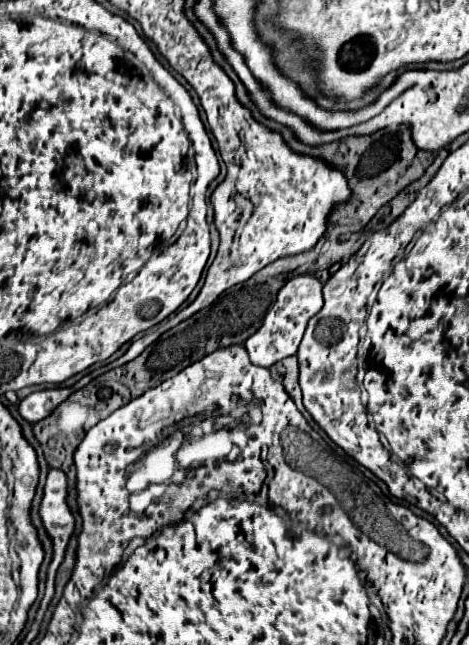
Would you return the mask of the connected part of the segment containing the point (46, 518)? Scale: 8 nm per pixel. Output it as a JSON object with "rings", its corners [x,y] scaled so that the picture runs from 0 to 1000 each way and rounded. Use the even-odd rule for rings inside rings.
{"rings":[[[109,727],[100,736],[83,798],[92,805],[92,817],[100,820],[117,845],[113,870],[100,885],[100,910],[117,910],[122,882],[134,873],[147,836],[160,820],[160,802],[143,783],[143,736],[130,727]]]}

